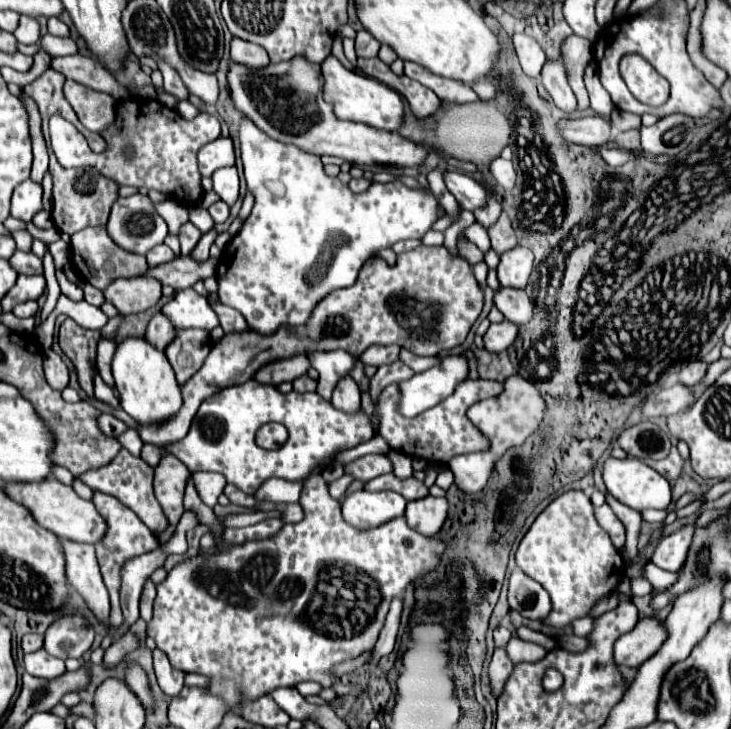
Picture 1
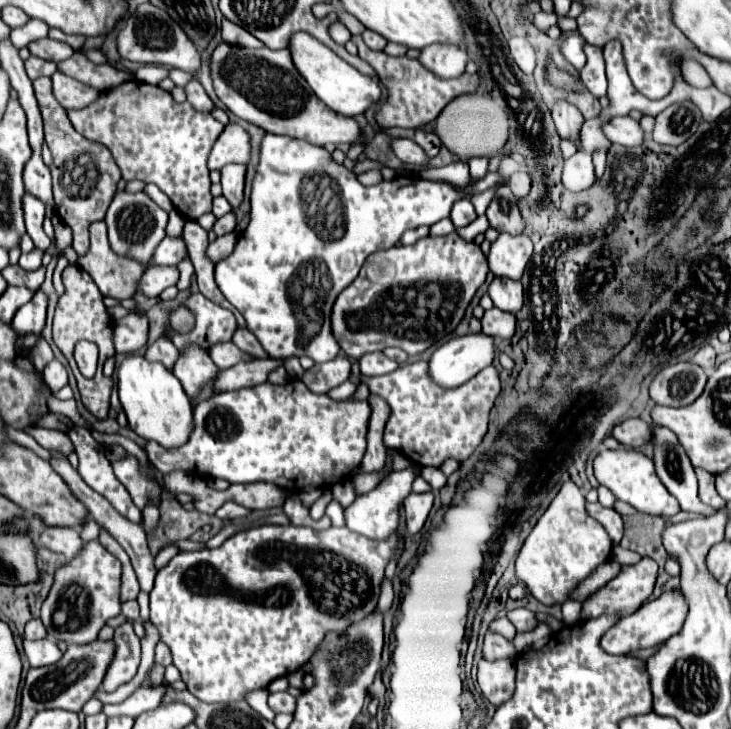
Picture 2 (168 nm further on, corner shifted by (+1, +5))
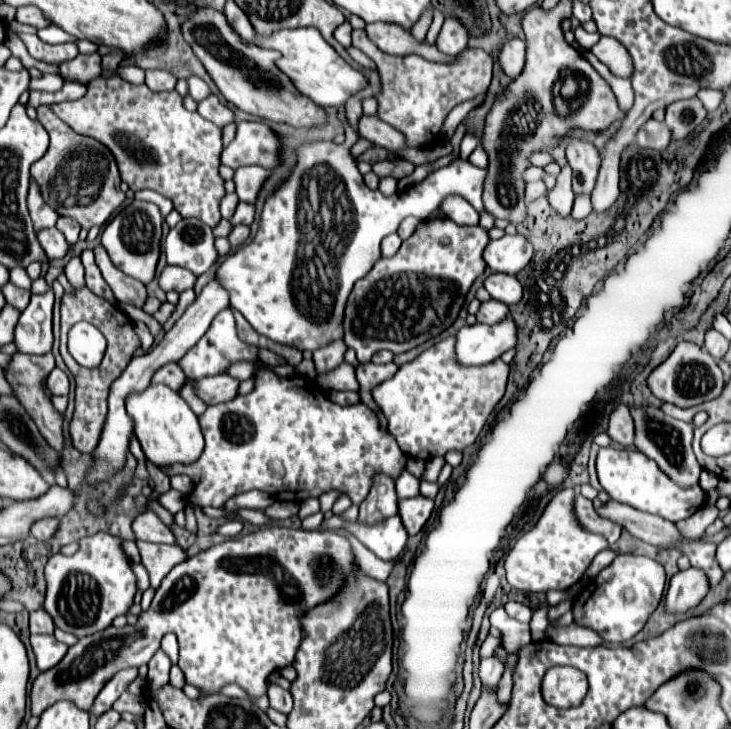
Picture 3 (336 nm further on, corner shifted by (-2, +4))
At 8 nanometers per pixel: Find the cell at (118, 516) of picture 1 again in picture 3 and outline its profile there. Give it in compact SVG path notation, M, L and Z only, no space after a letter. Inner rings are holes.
M130 561L130 567L132 567L134 575L136 575L136 585L138 585L138 591L146 591L146 589L150 587L150 583L148 583L148 571L146 571L140 563L134 563L134 561Z

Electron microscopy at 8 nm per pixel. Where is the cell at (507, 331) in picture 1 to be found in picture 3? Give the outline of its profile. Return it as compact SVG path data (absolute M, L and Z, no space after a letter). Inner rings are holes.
M490 299L490 301L482 303L480 311L476 313L478 323L486 323L486 325L496 325L496 323L504 321L508 315L510 315L508 307L504 303L496 301L496 299Z

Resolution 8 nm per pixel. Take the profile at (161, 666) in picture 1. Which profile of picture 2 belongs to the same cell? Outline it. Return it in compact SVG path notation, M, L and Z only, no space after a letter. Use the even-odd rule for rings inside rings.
M159 642L155 648L155 662L169 666L171 664L171 650L165 646L165 642Z

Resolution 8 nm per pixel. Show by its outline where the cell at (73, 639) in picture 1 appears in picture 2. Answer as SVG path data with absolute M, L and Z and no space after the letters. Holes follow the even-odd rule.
M91 540L85 544L85 550L81 554L77 554L77 558L71 558L65 566L55 570L55 578L53 578L53 586L49 590L49 596L45 598L43 606L41 606L41 620L49 632L49 638L53 642L57 640L65 640L67 644L87 644L93 642L99 634L99 630L107 624L109 618L119 616L121 614L121 562L117 558L113 558L113 554L109 554L101 542Z

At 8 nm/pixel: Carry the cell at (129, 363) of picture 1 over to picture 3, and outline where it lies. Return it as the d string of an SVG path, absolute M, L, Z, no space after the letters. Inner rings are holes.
M150 383L144 391L132 393L126 399L126 409L134 419L134 433L142 445L142 451L154 465L162 467L170 463L192 463L192 459L200 457L200 451L204 449L200 423L178 391L172 391L164 383Z

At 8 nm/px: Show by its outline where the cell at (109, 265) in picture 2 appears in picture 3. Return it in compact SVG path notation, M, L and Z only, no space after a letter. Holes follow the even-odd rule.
M100 243L94 247L94 255L96 255L96 265L102 271L104 281L110 285L116 301L124 301L124 303L132 303L136 307L142 307L142 303L146 301L146 287L144 287L144 283L140 283L138 279L122 273L110 261L106 249Z

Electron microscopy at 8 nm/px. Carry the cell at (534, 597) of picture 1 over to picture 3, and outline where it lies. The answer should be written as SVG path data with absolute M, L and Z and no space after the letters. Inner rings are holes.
M508 601L508 603L504 605L504 609L508 611L508 615L512 615L514 619L524 621L524 623L528 623L530 617L532 617L532 609L526 607L526 605L522 605L522 603L518 603L518 601Z

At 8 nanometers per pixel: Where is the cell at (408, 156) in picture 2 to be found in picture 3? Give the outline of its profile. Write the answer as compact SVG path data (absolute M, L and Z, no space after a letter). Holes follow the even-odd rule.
M362 117L360 119L360 133L364 139L368 139L374 145L380 145L388 151L404 151L408 149L406 137L396 131L394 127L390 127L388 123L380 121L378 117Z

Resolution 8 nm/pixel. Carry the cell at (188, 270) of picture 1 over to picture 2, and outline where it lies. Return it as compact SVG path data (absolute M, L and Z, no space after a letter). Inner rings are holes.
M237 232L223 234L223 236L219 236L215 242L209 244L207 256L209 256L213 262L219 262L221 258L225 258L225 256L229 256L229 254L233 252L235 244L237 244Z

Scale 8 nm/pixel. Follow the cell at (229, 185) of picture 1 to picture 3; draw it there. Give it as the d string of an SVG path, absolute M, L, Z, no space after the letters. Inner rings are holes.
M248 165L248 167L238 167L234 171L234 183L236 183L236 195L244 203L254 203L256 195L264 183L264 179L270 175L270 169Z

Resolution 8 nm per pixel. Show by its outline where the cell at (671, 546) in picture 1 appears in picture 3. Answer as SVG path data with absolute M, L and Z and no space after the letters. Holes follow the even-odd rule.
M618 555L612 565L602 569L574 601L574 621L592 627L606 643L630 641L658 607L666 585L664 567L650 557Z

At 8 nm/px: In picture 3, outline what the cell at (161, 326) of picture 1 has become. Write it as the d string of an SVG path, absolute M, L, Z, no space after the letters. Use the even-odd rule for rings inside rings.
M166 363L166 365L160 367L160 369L154 373L154 377L152 377L152 381L156 381L156 383L166 383L166 385L172 387L174 391L180 389L180 383L184 383L184 379L186 379L186 375L184 375L184 371L180 369L178 363Z

